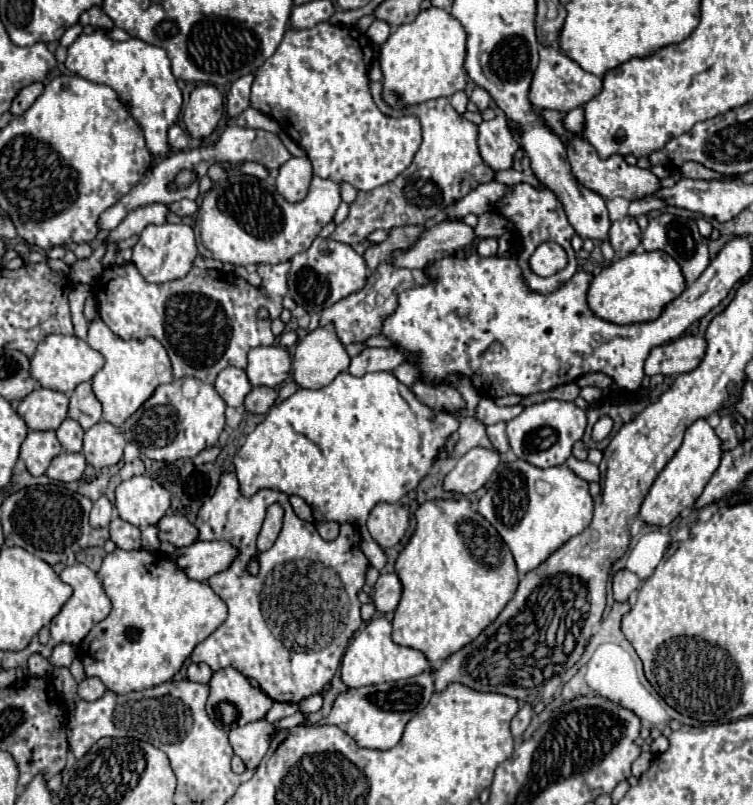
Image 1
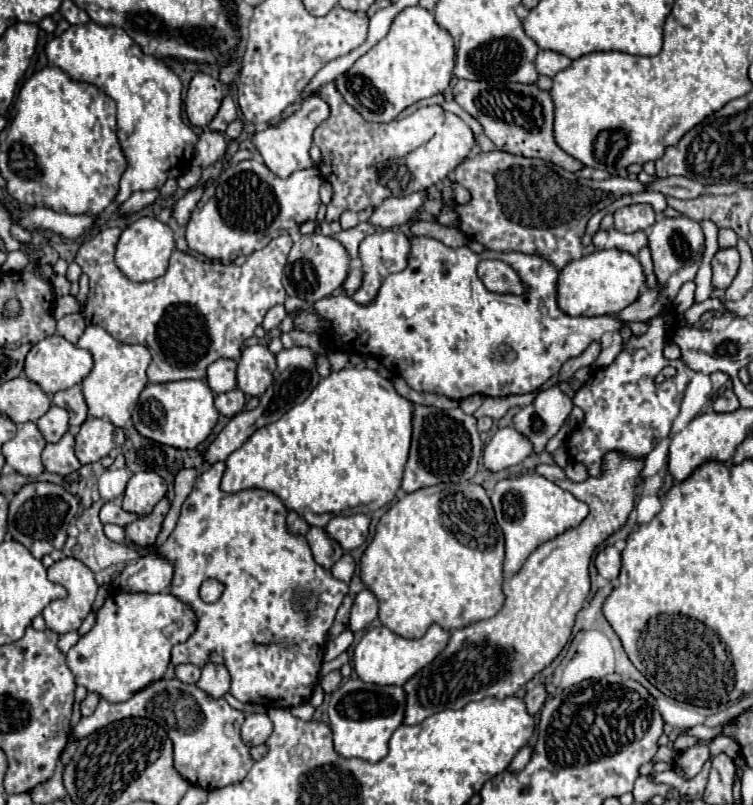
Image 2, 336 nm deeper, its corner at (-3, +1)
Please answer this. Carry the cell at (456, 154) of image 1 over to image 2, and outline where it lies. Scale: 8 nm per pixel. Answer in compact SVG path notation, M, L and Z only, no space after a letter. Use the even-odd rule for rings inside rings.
M324 84L318 96L330 106L330 116L314 130L314 144L322 152L320 176L332 184L334 196L328 204L328 222L338 220L344 210L360 212L380 206L384 198L408 196L442 182L474 146L470 126L440 106L426 106L392 124L372 124L360 118L340 98L336 86ZM440 108L440 110L438 110Z

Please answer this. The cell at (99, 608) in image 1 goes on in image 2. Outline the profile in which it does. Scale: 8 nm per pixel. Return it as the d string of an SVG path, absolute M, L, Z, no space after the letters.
M62 558L58 562L54 562L50 568L48 568L48 578L60 586L66 588L66 598L62 600L54 600L50 602L44 610L42 610L42 616L46 620L46 626L58 634L66 634L70 630L78 630L82 620L90 614L90 608L94 604L94 598L96 598L96 592L98 592L98 584L94 582L94 572L88 570L88 566L84 566L80 560L76 558Z

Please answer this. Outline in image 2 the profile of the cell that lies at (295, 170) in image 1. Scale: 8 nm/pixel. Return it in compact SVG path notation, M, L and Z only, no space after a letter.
M308 96L302 106L288 118L278 120L276 126L266 126L266 128L258 128L252 136L252 144L256 146L256 150L262 154L266 166L280 178L288 178L292 172L296 170L306 170L316 166L308 154L310 146L312 146L312 134L316 130L316 126L320 122L324 122L328 118L330 110L328 104L320 98L320 96Z

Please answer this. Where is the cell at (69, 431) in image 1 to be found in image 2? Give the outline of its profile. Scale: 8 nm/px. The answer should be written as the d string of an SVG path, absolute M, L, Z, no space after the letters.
M50 406L50 410L36 420L36 426L46 442L58 442L68 432L68 412L60 406Z

